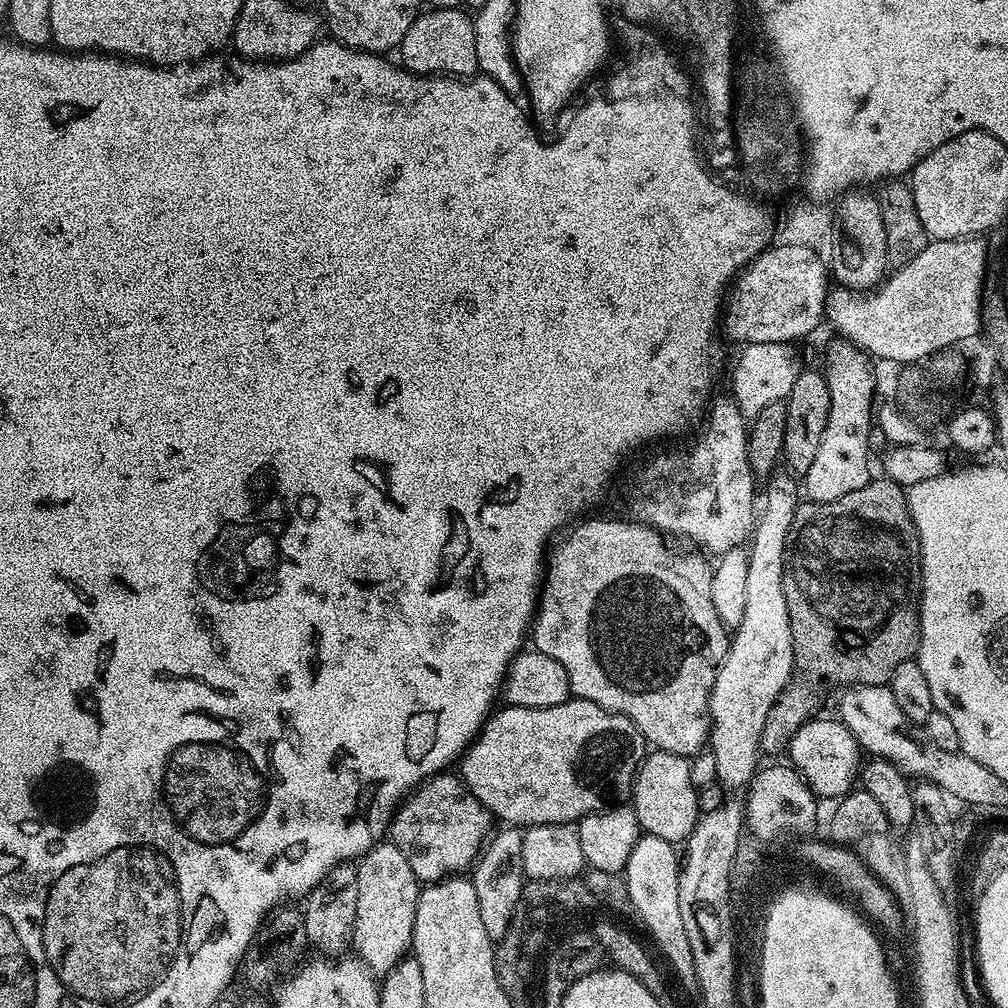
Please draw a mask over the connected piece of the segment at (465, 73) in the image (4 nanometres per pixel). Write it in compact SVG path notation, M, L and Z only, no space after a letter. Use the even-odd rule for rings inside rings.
M432 8L421 11L406 30L398 49L403 67L418 76L471 78L478 72L478 49L475 48L476 25L473 17L460 8Z

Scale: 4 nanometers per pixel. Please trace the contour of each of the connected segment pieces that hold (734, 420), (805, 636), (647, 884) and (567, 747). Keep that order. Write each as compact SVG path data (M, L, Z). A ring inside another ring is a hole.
M732 398L713 399L703 424L704 429L701 430L692 453L683 452L680 448L656 452L641 466L640 473L632 484L632 508L636 511L637 521L652 525L657 532L669 537L681 536L692 544L704 544L705 553L719 554L741 547L751 537L754 517L758 512L757 501L755 504L752 499L755 496L757 499L758 488L756 492L757 481L752 475L752 467L746 454L748 424L736 402Z
M887 478L869 479L866 486L846 494L829 504L804 502L797 507L794 522L788 531L788 550L784 558L784 593L786 594L786 610L790 618L790 634L792 649L796 663L791 680L778 694L770 714L766 714L766 726L762 726L760 752L763 755L776 756L787 753L790 738L798 734L798 730L807 720L813 719L820 708L820 695L824 692L824 684L840 684L839 686L855 686L857 684L888 684L894 670L902 666L902 662L913 659L920 650L920 594L922 581L920 578L920 540L916 536L916 527L908 509L908 498L905 489Z
M641 835L640 841L630 850L628 864L622 873L628 882L628 893L636 907L639 923L648 927L660 952L672 963L672 968L689 986L695 985L697 973L690 954L690 942L686 942L686 926L682 926L682 910L678 910L678 882L680 864L673 841L657 836Z
M569 698L558 706L546 706L545 708L513 708L504 706L493 711L488 717L480 733L476 735L475 740L468 745L464 751L462 759L458 764L458 775L468 791L486 806L486 810L492 813L497 821L503 822L508 826L515 826L521 830L533 828L536 824L571 824L575 825L583 816L589 816L595 812L602 812L606 808L623 804L632 795L632 784L636 780L636 772L640 769L640 764L646 755L646 741L644 735L626 718L621 712L611 712L594 702L583 698Z

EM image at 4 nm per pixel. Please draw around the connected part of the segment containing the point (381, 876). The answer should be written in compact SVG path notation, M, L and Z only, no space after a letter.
M391 842L376 844L356 864L358 882L358 914L352 923L352 948L355 959L369 972L383 978L398 962L409 955L416 903L421 881L416 879L406 854Z

